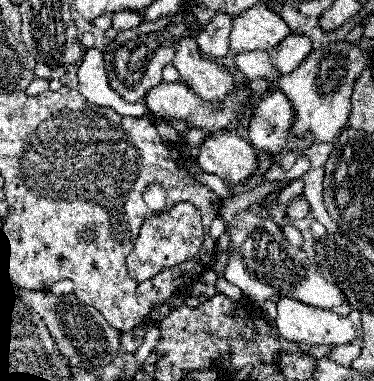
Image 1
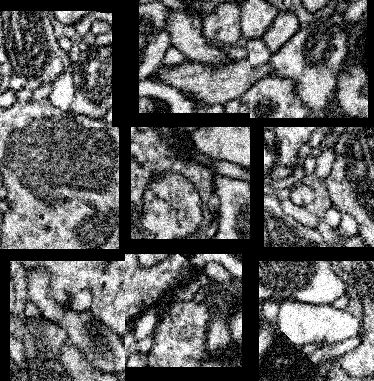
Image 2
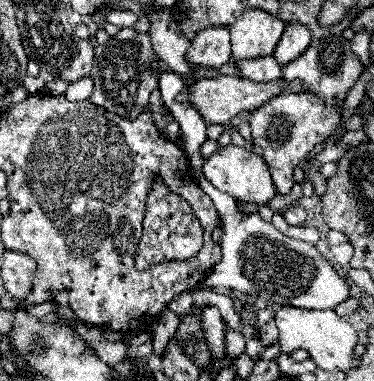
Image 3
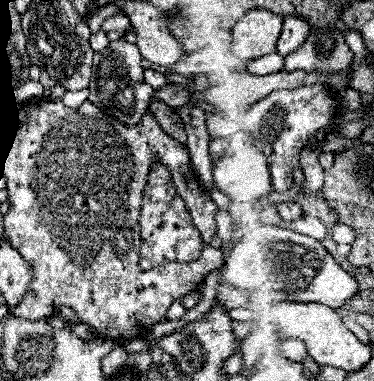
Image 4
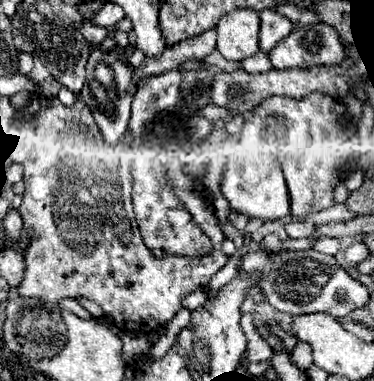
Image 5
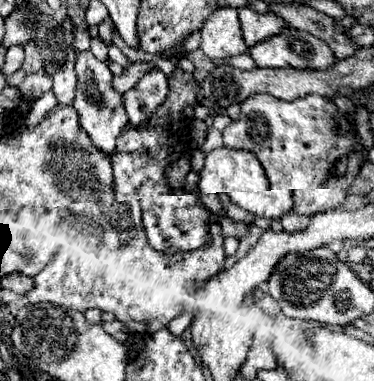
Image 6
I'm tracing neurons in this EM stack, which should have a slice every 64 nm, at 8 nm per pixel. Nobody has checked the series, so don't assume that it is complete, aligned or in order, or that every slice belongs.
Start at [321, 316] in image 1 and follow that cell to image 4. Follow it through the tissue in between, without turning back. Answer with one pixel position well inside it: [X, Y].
[330, 343]

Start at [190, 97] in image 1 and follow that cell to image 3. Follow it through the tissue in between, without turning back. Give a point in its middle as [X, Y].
[219, 99]

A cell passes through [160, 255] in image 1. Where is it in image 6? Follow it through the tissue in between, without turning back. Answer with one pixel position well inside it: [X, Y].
[177, 224]

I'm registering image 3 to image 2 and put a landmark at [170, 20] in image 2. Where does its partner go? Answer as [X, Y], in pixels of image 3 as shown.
[165, 40]

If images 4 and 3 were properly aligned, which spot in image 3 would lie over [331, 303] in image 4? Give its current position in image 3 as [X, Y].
[329, 309]

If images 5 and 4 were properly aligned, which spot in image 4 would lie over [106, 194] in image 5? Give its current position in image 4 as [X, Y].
[109, 195]

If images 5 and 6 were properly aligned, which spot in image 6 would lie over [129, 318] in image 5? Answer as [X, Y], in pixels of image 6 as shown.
[135, 322]

